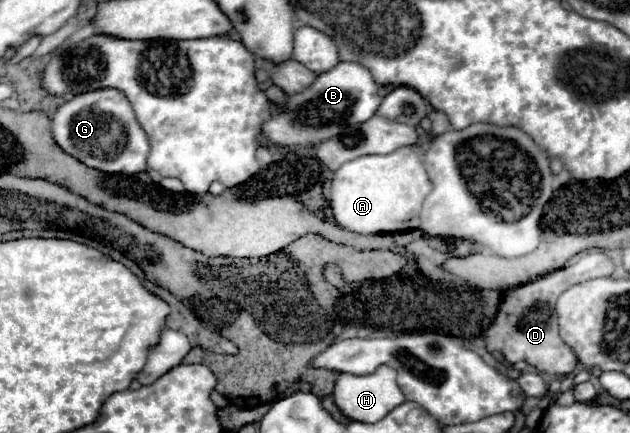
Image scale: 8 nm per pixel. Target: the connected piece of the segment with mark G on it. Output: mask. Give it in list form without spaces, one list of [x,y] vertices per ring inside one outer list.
[[[116,88],[76,94],[62,102],[52,114],[52,138],[66,154],[74,156],[90,168],[128,176],[148,170],[148,136],[136,122],[134,110],[126,94]]]

